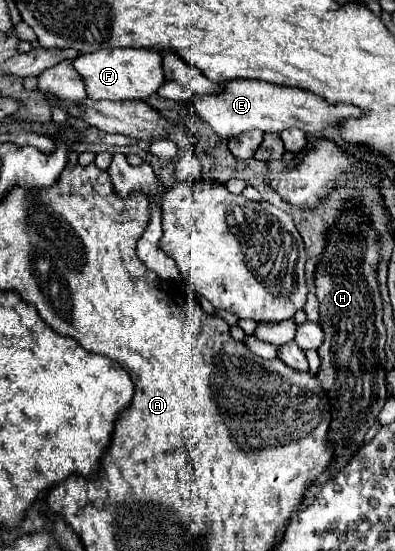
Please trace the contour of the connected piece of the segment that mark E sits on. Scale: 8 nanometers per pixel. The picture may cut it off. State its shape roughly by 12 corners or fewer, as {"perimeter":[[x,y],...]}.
{"perimeter":[[234,79],[190,101],[222,139],[316,133],[362,115],[310,91]]}

